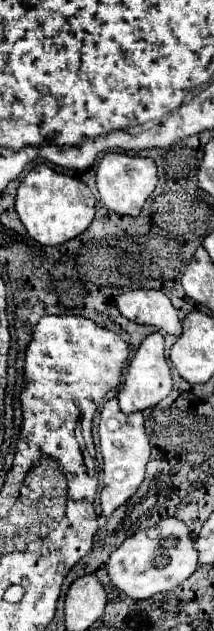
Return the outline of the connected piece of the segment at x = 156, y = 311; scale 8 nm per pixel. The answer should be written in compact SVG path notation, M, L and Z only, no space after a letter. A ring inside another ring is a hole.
M130 290L116 298L120 314L136 324L152 324L168 334L180 336L182 324L170 298L160 290Z

